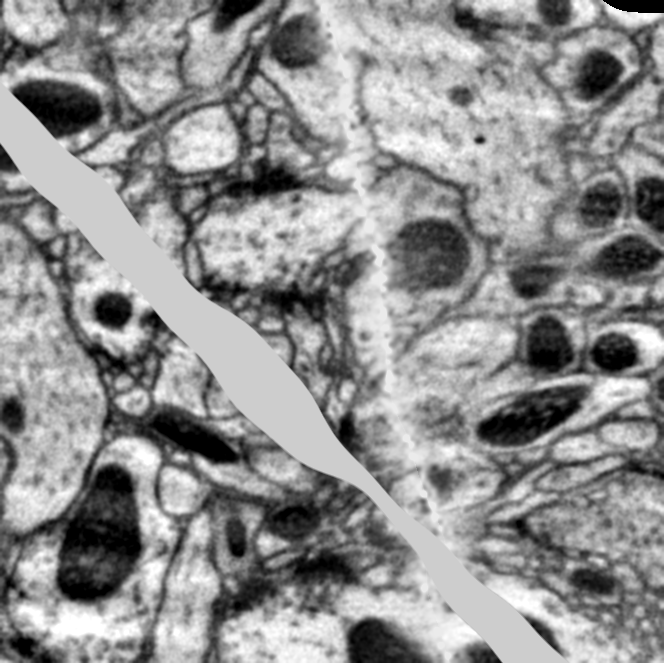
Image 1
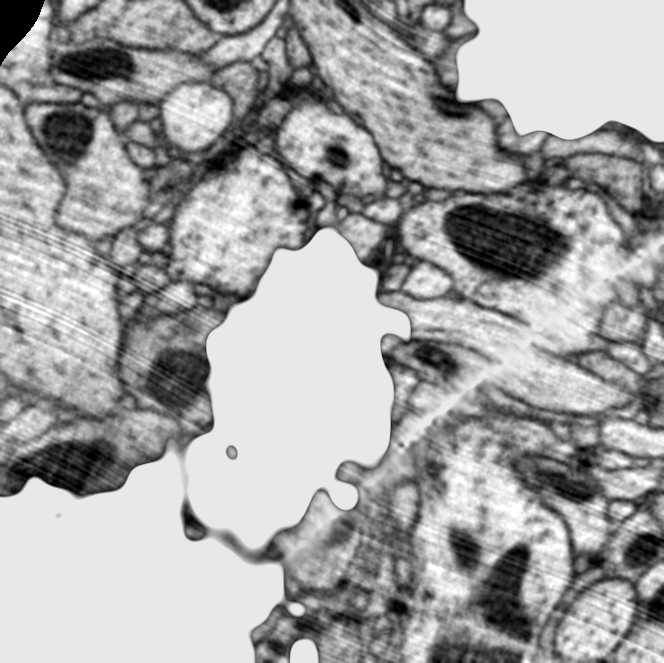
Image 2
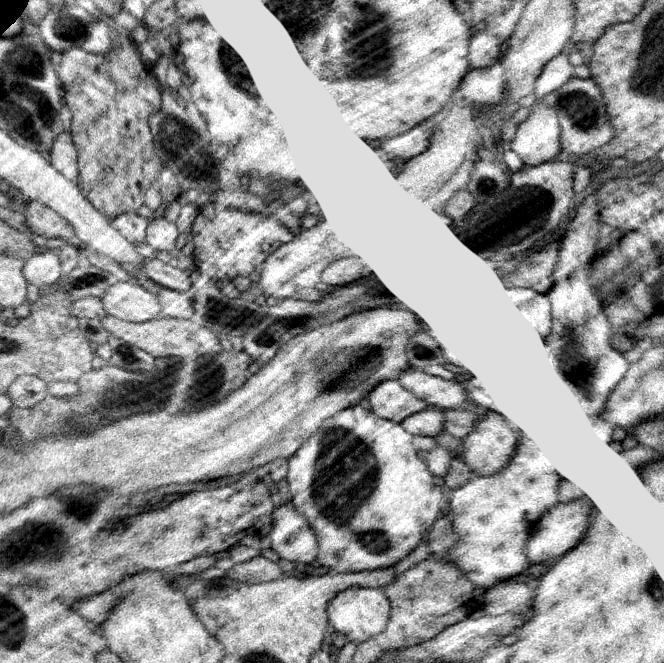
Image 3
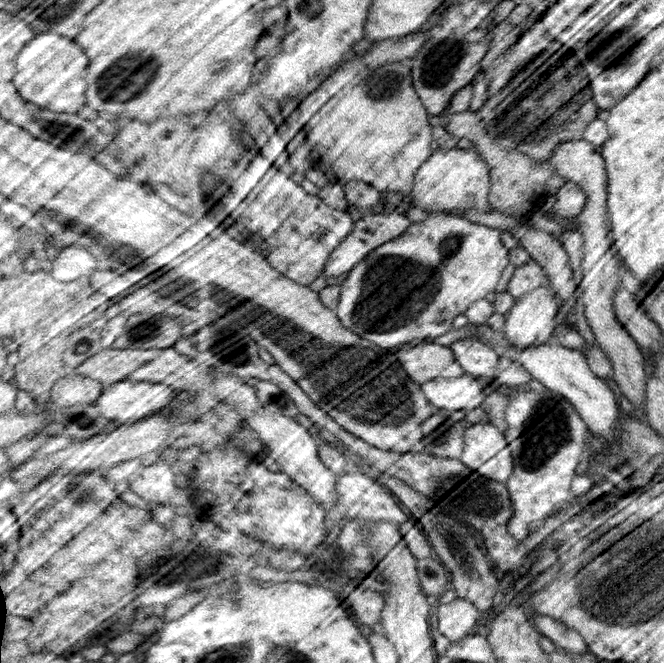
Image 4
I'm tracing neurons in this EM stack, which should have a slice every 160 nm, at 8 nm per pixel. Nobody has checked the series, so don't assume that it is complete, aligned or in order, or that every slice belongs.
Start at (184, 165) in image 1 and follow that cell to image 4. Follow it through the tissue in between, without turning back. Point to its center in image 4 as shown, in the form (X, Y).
(447, 181)

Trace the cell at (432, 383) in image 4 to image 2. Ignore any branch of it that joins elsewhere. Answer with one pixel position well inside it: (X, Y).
(354, 237)

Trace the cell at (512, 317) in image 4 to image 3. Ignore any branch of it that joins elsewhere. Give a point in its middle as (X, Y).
(488, 446)

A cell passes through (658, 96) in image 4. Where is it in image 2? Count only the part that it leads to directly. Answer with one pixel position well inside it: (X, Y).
(370, 71)

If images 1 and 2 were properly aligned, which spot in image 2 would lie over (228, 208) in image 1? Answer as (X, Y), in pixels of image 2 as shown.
(235, 167)

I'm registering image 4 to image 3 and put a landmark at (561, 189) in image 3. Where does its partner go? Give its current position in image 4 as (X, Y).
(492, 594)

